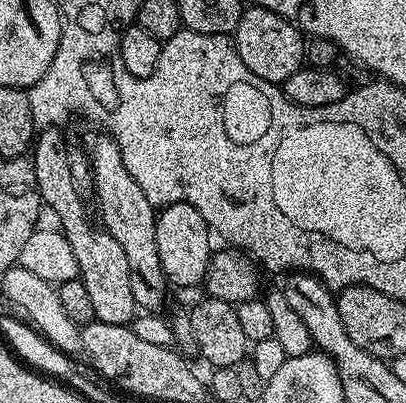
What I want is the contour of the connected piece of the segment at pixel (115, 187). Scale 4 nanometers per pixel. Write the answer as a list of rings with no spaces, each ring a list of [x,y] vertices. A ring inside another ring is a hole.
[[[96,129],[100,131],[88,131],[84,135],[84,147],[88,150],[87,158],[90,160],[90,179],[92,175],[92,183],[96,186],[96,203],[100,206],[100,219],[104,230],[110,233],[110,237],[114,237],[114,241],[118,241],[118,245],[122,245],[122,249],[126,249],[126,262],[130,264],[130,290],[134,292],[134,301],[137,308],[140,309],[160,309],[164,303],[164,294],[170,291],[170,284],[164,270],[162,269],[162,261],[158,261],[158,240],[154,237],[156,232],[157,208],[153,207],[152,202],[148,199],[148,192],[145,184],[140,183],[133,172],[126,169],[126,165],[122,161],[120,147],[116,140],[108,134],[107,130]]]

